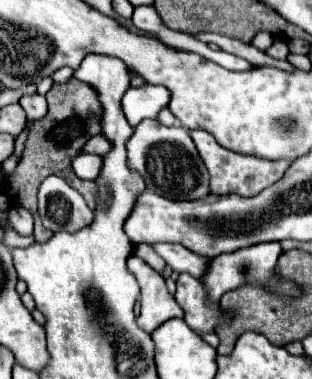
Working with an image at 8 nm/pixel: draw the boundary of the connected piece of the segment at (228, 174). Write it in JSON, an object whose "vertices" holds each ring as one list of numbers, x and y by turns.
{"vertices":[[193,130,191,138,193,138,193,142,199,150,201,160,205,162,205,166,209,170,211,194,239,194,239,196,245,196,245,198,255,196,255,194,263,192,265,188,273,186,291,164,291,162,283,162,283,160,271,162,271,160,261,160,261,158,255,158,255,156,243,156,243,154,231,152,231,150,219,146,217,140,205,130]]}

